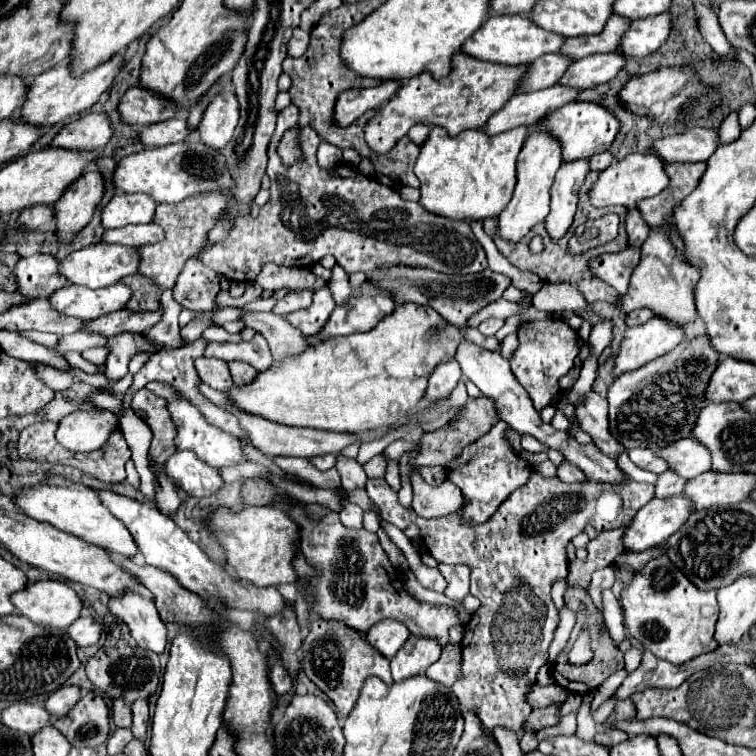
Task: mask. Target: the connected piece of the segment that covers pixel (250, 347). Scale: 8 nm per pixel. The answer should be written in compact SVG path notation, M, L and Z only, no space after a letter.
M259 332L249 342L239 342L239 344L209 342L203 356L215 356L215 358L221 358L225 362L241 360L241 362L251 364L257 372L265 372L265 368L269 368L269 364L273 364L267 340Z

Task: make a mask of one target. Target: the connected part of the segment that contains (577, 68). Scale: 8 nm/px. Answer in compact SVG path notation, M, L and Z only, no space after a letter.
M605 52L605 54L593 54L585 56L581 60L575 60L565 76L561 78L561 84L573 86L573 88L593 88L599 84L605 84L617 76L619 70L627 64L625 54L621 52Z

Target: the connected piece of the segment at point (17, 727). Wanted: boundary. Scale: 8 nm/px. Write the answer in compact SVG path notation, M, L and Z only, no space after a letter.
M17 702L1 712L1 724L15 732L27 732L29 736L49 724L49 714L43 706L29 702Z

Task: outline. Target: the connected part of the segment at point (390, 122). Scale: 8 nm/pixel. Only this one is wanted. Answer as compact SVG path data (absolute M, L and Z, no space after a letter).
M457 52L453 56L453 70L449 76L433 80L429 72L423 72L409 78L407 84L403 84L397 94L367 122L365 142L377 154L385 154L415 124L443 126L449 136L457 136L469 128L483 128L487 120L517 92L519 78L525 76L527 70L527 64L521 64L521 68L505 68L501 64L485 64L481 60L473 60L473 56L465 52Z

